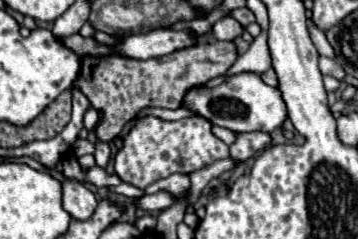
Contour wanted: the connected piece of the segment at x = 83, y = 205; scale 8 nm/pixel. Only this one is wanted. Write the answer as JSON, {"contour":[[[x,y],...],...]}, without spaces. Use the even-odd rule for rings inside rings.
{"contour":[[[78,180],[62,182],[62,200],[64,200],[64,210],[76,220],[88,220],[98,206],[94,194]]]}

